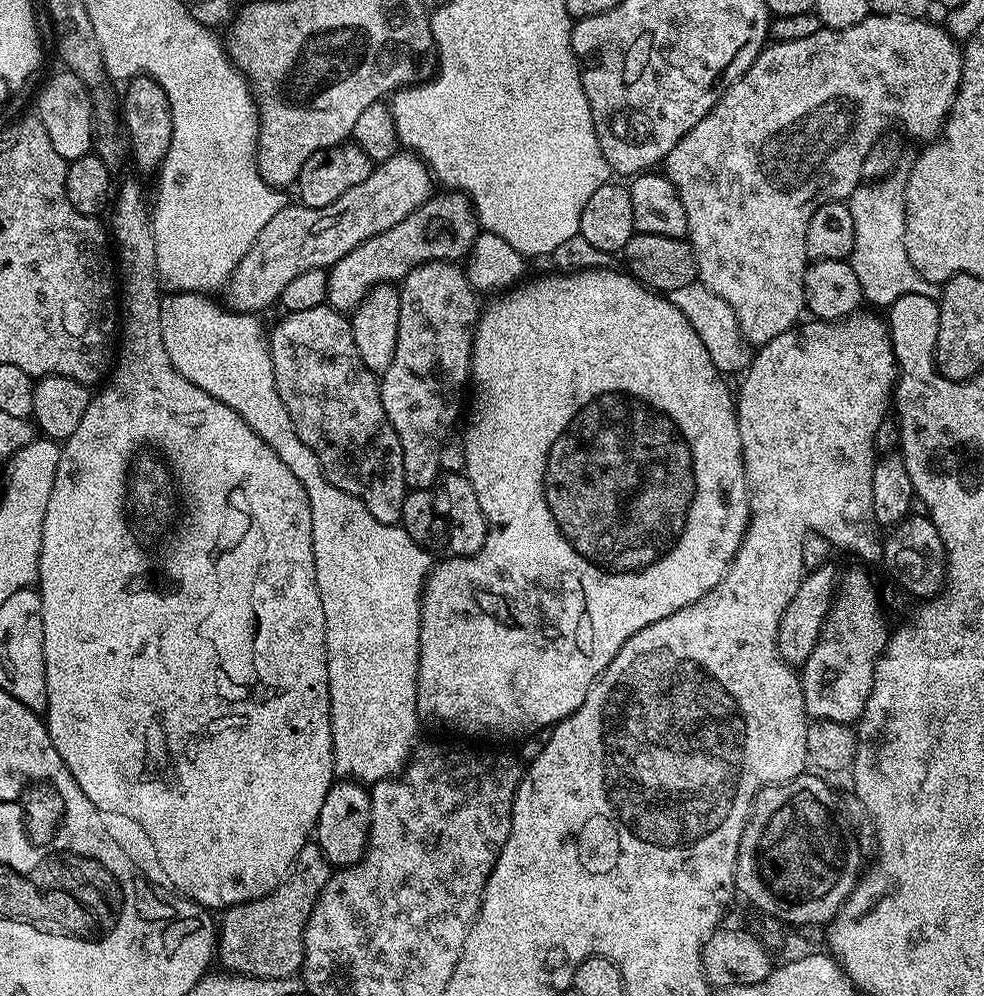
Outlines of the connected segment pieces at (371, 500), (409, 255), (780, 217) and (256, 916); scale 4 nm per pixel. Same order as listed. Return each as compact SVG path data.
M399 441L396 448L316 448L314 452L332 485L358 497L383 525L401 523L408 487Z
M444 190L433 195L414 214L402 218L398 226L390 226L382 234L362 242L350 254L332 265L328 272L327 305L337 312L351 313L382 284L403 282L412 270L432 260L459 261L471 253L482 229L472 209L472 202L463 192Z
M870 14L852 28L839 30L822 30L794 42L772 42L765 47L759 58L750 66L750 70L741 80L734 82L716 105L670 150L662 162L663 175L678 190L682 206L686 210L688 223L687 239L696 252L696 274L699 283L728 303L737 316L738 326L745 341L752 346L761 346L778 338L778 334L791 332L801 319L800 311L805 311L804 271L809 266L806 254L806 230L814 210L820 204L844 202L851 197L854 189L861 183L860 171L866 154L874 147L891 124L900 123L916 140L931 142L941 135L952 104L956 101L956 92L960 89L960 78L964 74L964 58L957 37L948 33L947 27L931 24L928 18L909 18L906 16L882 16Z
M309 842L302 846L302 850L296 856L296 861L292 863L291 871L288 875L281 880L279 886L273 890L270 894L266 894L262 898L257 900L247 900L245 904L236 904L234 907L227 909L223 913L224 924L219 925L218 928L218 960L225 964L227 971L232 974L239 974L242 976L257 976L263 980L286 980L295 977L297 973L304 967L304 931L306 930L306 924L310 918L310 914L314 910L316 900L322 894L322 890L326 886L326 882L331 878L334 868L329 864L326 854L322 854L322 850L315 842Z

